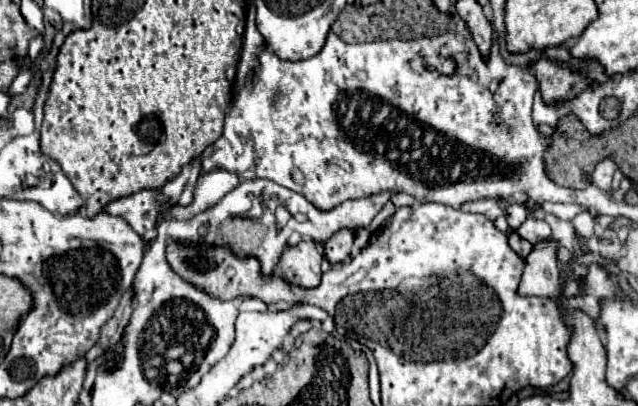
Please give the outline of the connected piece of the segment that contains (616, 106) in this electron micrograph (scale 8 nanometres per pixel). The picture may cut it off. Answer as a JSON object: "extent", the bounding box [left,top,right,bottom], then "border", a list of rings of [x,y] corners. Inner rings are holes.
{"extent":[599,97,620,119],"border":[[[609,97],[600,103],[599,109],[606,119],[616,119],[620,113],[620,102],[614,97]]]}

